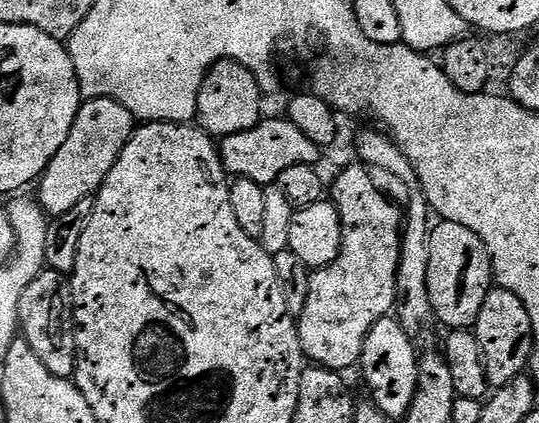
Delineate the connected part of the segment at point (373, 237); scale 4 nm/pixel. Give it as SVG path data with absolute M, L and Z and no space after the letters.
M355 165L356 167L348 167L336 180L330 183L330 202L338 209L338 217L342 221L342 249L338 253L338 257L334 257L334 261L330 261L330 265L325 267L317 267L312 271L310 277L310 293L306 297L306 309L302 309L302 313L298 317L298 326L300 328L300 347L304 351L305 360L309 364L317 367L325 367L331 371L347 372L347 367L355 368L360 362L362 353L364 352L364 342L370 333L370 329L374 329L374 325L378 321L389 318L393 314L396 306L396 290L398 289L398 265L400 264L400 245L402 242L402 211L395 207L386 196L380 192L380 187L376 184L377 176L373 174L367 166Z

